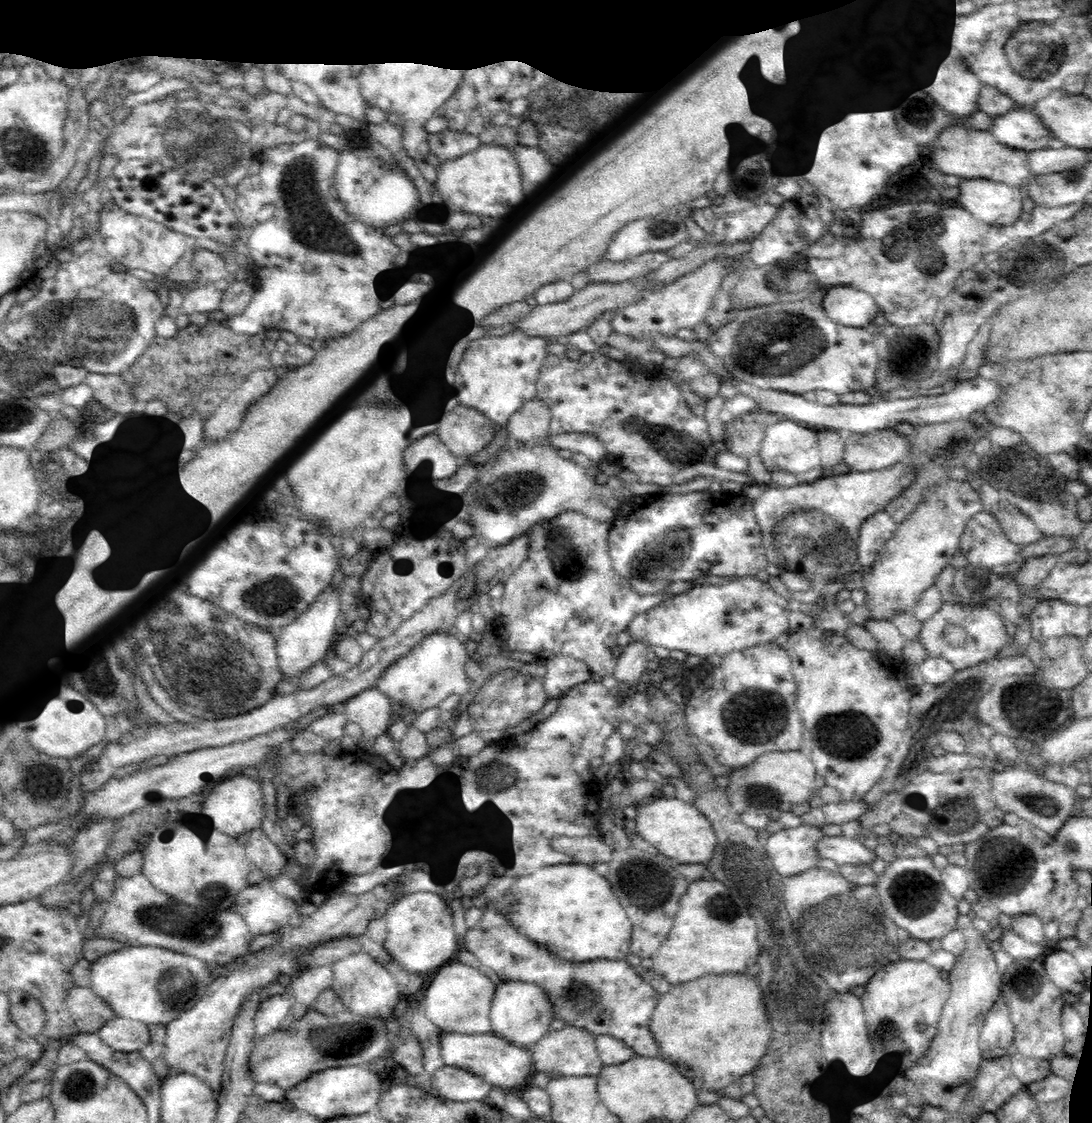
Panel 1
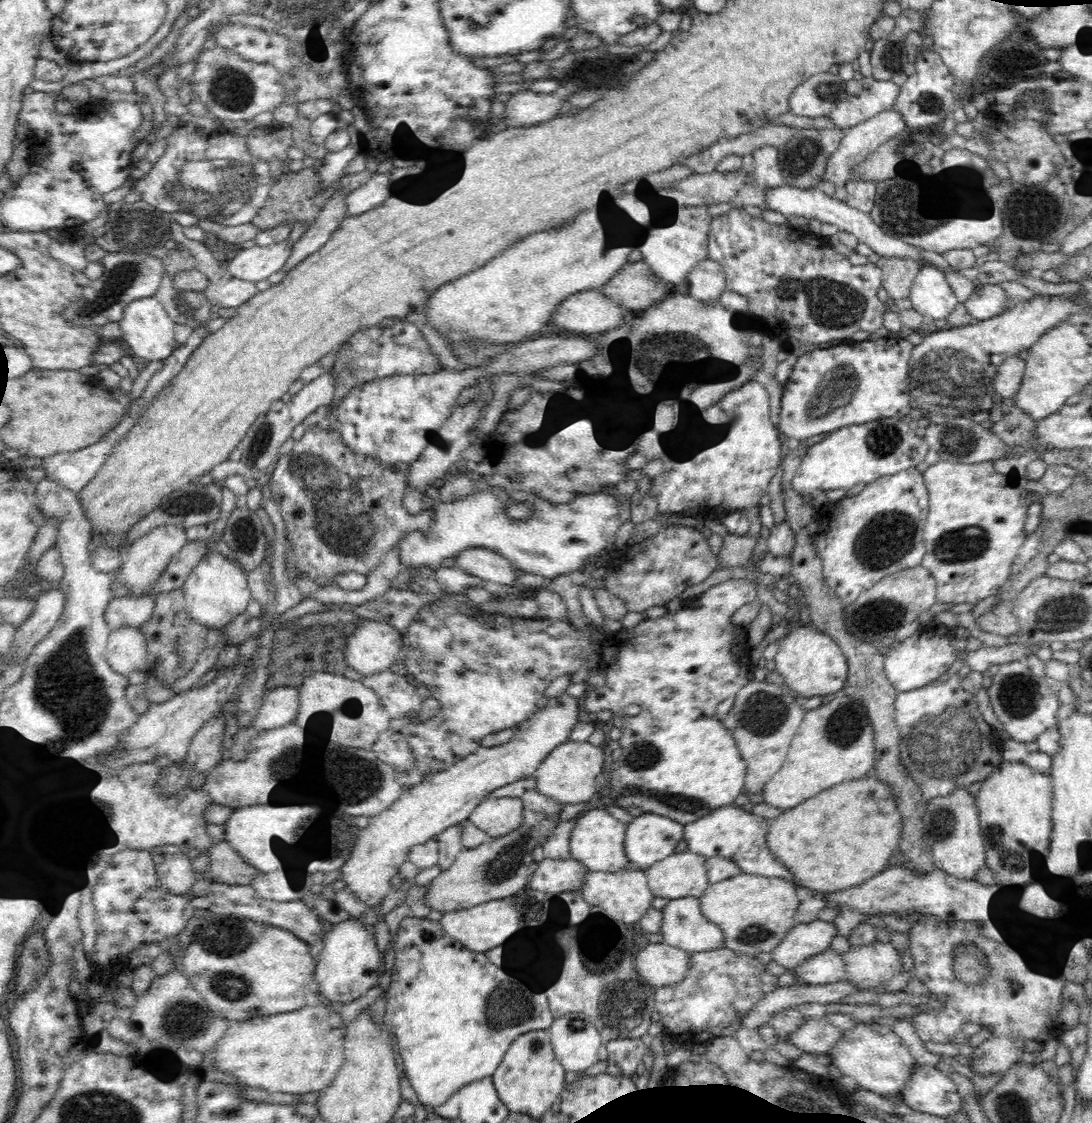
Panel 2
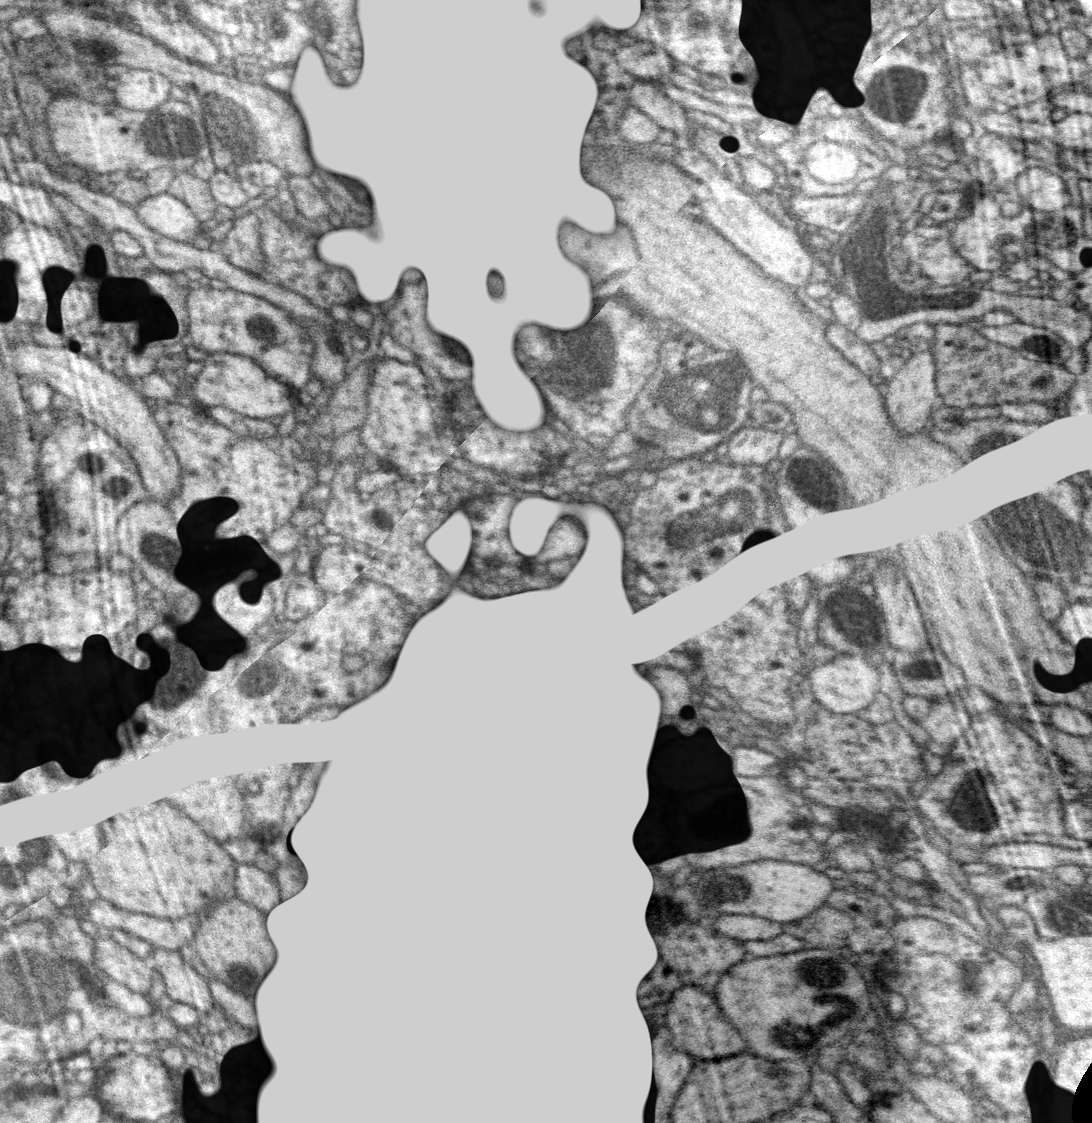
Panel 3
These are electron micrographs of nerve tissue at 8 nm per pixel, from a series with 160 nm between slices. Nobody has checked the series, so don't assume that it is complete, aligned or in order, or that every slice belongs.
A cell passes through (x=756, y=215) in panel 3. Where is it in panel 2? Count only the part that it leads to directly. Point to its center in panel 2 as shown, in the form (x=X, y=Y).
(x=255, y=264)

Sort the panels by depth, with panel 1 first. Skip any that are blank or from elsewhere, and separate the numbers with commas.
1, 2, 3

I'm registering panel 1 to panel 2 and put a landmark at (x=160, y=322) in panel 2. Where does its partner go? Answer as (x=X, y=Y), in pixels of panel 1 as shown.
(x=22, y=494)

